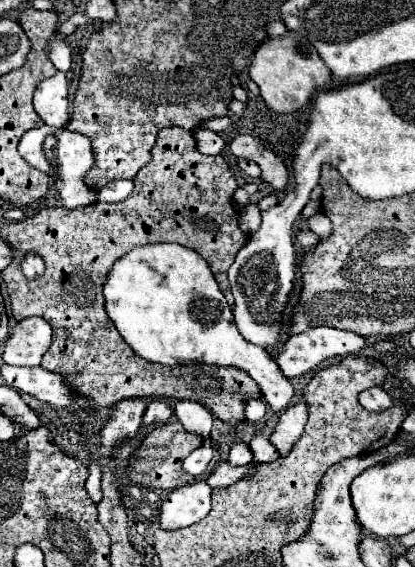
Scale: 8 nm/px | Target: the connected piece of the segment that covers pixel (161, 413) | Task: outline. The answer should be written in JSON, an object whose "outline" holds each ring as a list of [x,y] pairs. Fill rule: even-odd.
{"outline":[[[153,400],[149,402],[145,414],[143,414],[143,426],[151,426],[155,422],[167,422],[171,418],[173,410],[169,406],[169,402],[161,402],[161,400]]]}

